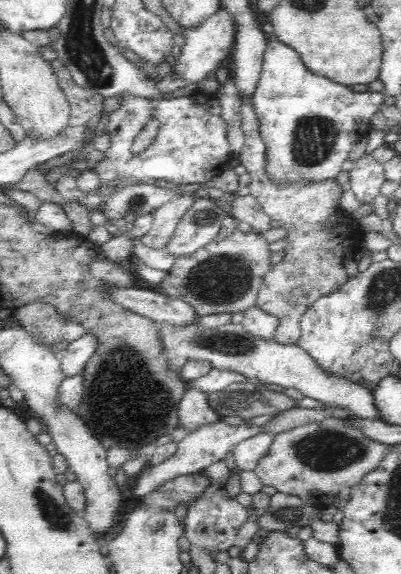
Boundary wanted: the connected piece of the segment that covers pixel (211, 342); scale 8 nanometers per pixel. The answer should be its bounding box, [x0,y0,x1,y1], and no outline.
[159,323,385,422]

